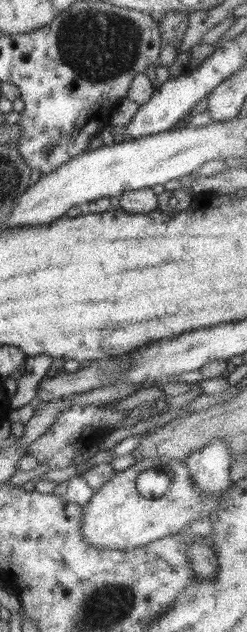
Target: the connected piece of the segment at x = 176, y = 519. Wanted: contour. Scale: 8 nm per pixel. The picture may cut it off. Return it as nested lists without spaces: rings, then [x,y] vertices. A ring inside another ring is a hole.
[[[168,456],[147,457],[132,463],[124,471],[116,472],[110,481],[95,490],[93,497],[83,505],[83,540],[87,541],[90,547],[97,549],[129,551],[136,547],[144,547],[154,540],[180,533],[184,526],[198,519],[210,517],[217,508],[218,500],[221,500],[221,495],[205,495],[191,481],[184,461]],[[146,470],[158,470],[171,477],[171,484],[164,497],[146,499],[138,493],[136,478],[141,471]]]

